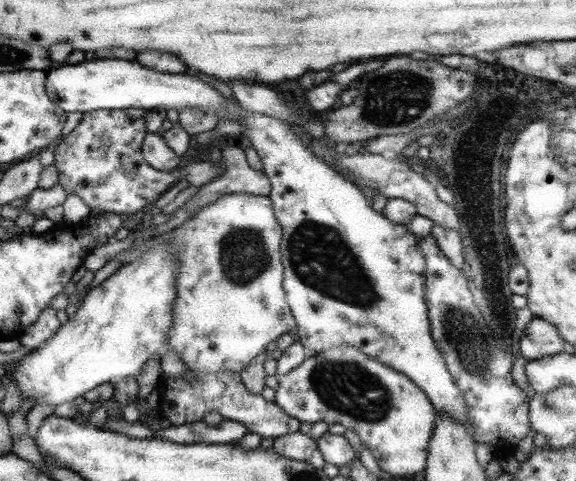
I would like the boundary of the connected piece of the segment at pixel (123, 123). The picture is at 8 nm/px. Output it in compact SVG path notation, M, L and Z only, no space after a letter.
M120 109L120 110L98 110L82 113L82 120L78 126L60 139L60 144L54 151L54 166L58 169L58 180L66 194L78 195L94 212L110 211L125 217L142 210L153 200L164 195L175 181L186 179L190 185L199 186L208 184L224 174L226 162L211 163L198 161L189 164L187 161L172 172L160 172L152 168L142 155L142 142L148 134L146 129L146 109Z

